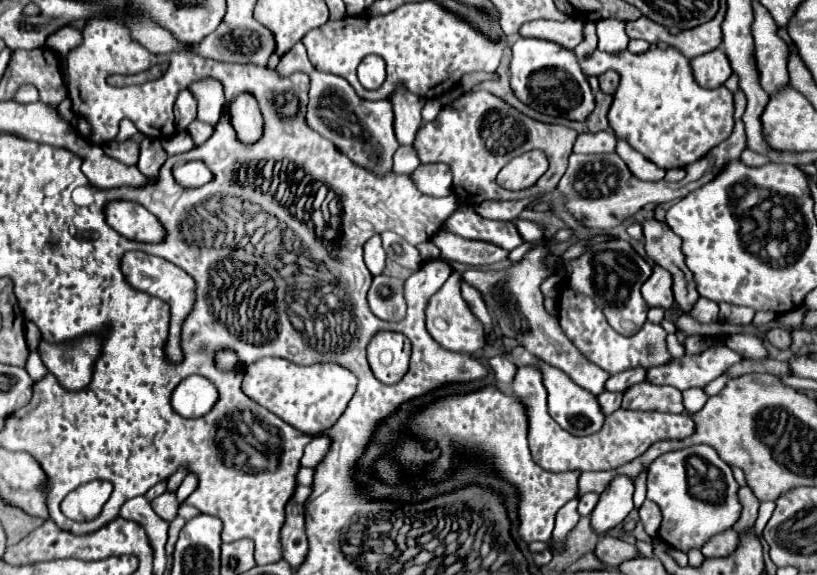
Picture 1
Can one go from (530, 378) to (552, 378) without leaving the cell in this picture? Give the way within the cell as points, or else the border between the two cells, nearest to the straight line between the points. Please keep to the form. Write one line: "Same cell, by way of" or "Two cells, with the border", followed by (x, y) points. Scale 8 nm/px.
Two cells, with the border (517, 368), (520, 365), (539, 365), (543, 373), (543, 384), (548, 392), (549, 414), (563, 430), (567, 431)

